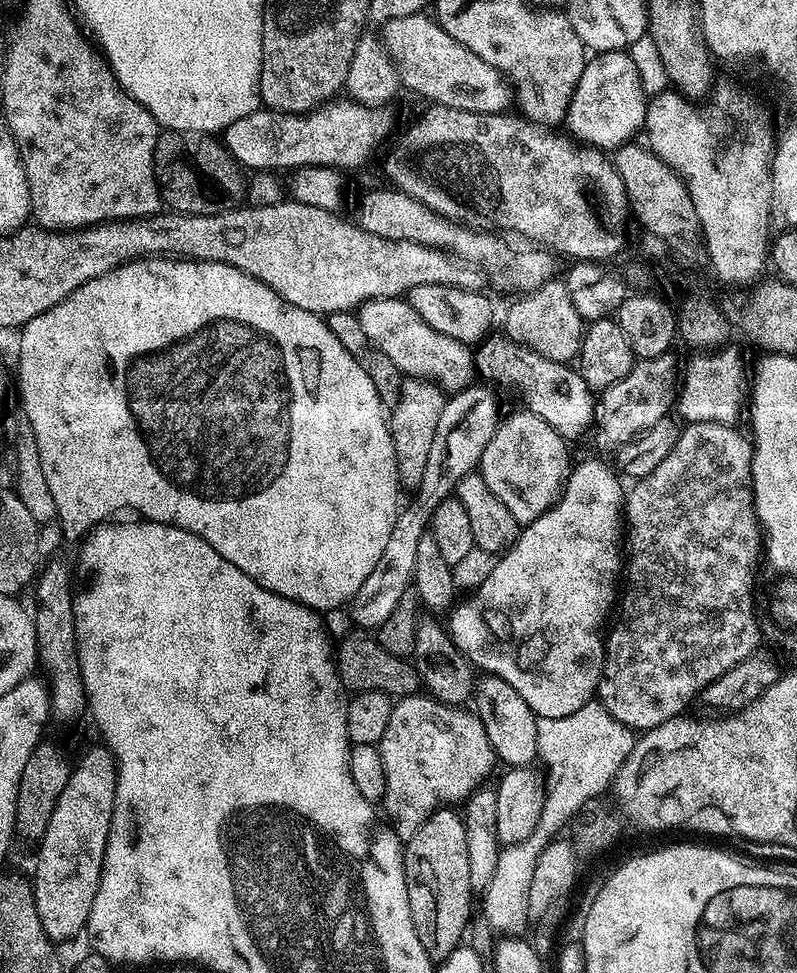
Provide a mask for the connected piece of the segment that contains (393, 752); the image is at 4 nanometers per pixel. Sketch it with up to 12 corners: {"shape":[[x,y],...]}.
{"shape":[[397,699],[378,745],[402,842],[498,761],[475,711]]}

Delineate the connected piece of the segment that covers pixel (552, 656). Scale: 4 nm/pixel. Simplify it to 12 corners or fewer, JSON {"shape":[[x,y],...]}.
{"shape":[[575,465],[451,609],[540,718],[593,699],[622,576],[621,477]]}

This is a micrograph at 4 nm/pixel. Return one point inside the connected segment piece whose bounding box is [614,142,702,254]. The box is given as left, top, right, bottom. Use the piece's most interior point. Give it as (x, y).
(659, 199)

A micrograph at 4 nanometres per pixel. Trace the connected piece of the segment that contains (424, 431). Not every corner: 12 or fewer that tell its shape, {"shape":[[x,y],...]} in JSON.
{"shape":[[409,376],[388,428],[401,485],[415,489],[446,393]]}

